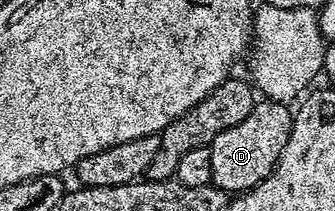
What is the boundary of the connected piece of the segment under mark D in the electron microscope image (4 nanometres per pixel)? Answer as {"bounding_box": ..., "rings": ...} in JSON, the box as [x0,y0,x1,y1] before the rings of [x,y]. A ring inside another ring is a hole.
{"bounding_box":[209,99,293,194],"rings":[[[259,99],[244,122],[232,126],[232,130],[224,130],[224,134],[216,134],[209,144],[212,166],[210,183],[228,194],[241,194],[268,178],[280,158],[280,150],[284,150],[288,143],[293,121],[293,111],[287,105]]]}

